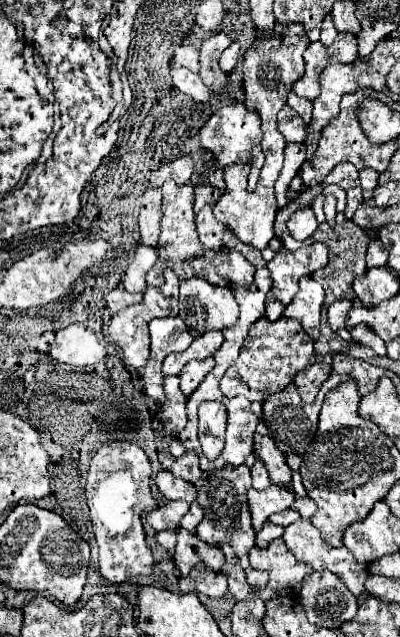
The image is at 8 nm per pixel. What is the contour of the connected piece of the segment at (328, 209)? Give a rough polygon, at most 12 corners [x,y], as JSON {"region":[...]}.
{"region":[[326,195],[324,213],[331,227],[336,224],[334,195]]}

